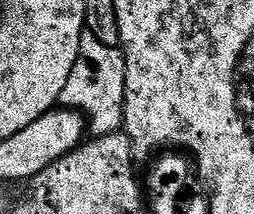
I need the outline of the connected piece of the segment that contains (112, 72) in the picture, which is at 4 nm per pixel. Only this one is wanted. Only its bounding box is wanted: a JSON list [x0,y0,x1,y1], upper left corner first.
[61,32,126,137]

